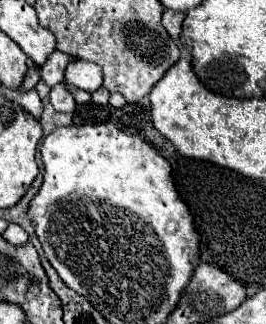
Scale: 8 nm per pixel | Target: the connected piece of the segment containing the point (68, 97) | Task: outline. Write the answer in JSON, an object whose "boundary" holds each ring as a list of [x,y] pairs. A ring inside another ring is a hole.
{"boundary":[[[62,83],[51,88],[49,100],[58,112],[72,113],[76,109],[76,102],[72,94]]]}

